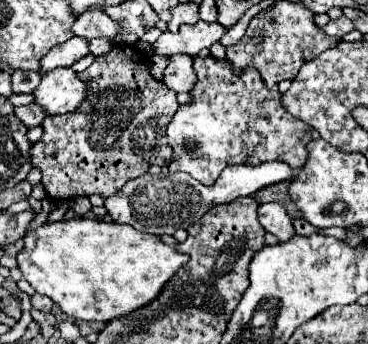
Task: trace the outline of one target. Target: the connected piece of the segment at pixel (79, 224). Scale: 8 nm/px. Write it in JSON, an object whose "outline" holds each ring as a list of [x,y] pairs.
{"outline":[[[73,217],[65,221],[43,223],[37,229],[31,229],[23,237],[23,249],[17,253],[17,263],[23,277],[31,287],[53,299],[69,317],[81,321],[111,321],[123,317],[149,301],[153,301],[163,285],[175,275],[175,271],[187,263],[187,255],[177,253],[173,247],[161,243],[159,237],[149,233],[139,233],[135,227],[107,223],[97,217]]]}

